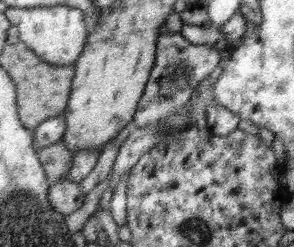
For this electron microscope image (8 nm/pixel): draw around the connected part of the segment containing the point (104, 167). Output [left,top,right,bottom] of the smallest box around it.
[79,121,135,194]

